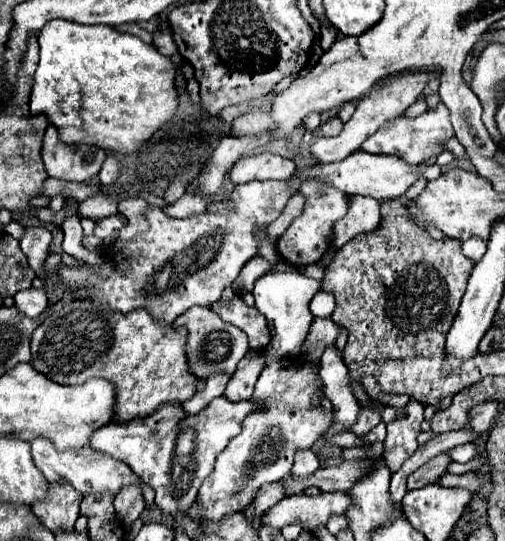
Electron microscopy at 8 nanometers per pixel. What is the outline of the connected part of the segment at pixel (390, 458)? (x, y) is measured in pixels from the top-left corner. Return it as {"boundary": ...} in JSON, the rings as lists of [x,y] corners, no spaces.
{"boundary":[[[411,400],[403,408],[403,416],[387,424],[387,436],[383,440],[385,446],[383,460],[393,472],[397,472],[401,464],[419,448],[417,434],[421,432],[421,422],[423,422],[423,404]]]}

